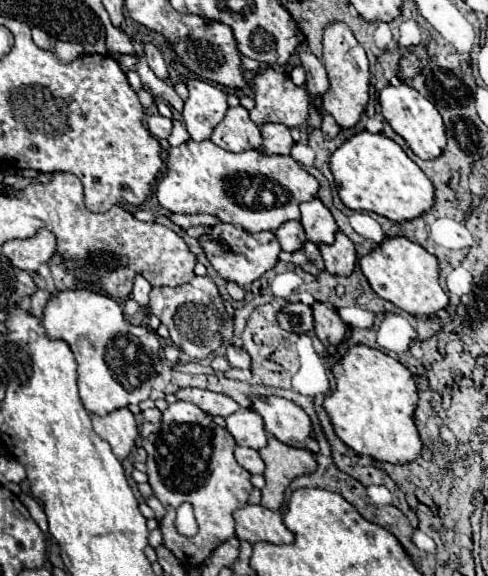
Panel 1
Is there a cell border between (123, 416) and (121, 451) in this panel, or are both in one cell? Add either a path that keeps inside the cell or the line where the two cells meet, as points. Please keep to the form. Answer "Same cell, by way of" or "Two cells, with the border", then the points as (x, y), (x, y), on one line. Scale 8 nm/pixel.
Same cell, by way of (122, 433), (124, 446)

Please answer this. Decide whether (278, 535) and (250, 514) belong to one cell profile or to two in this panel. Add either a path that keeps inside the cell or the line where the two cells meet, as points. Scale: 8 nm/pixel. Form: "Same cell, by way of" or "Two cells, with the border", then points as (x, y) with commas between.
Same cell, by way of (268, 530)

